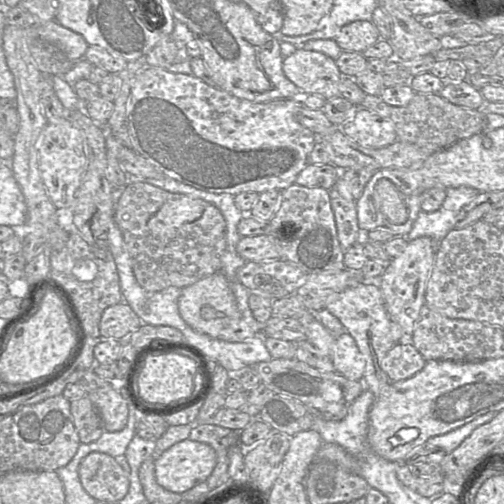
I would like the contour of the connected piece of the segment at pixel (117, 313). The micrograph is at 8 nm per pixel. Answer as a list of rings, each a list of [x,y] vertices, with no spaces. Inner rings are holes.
[[[116,304],[106,308],[99,323],[102,339],[122,339],[143,325],[140,318],[127,304]]]

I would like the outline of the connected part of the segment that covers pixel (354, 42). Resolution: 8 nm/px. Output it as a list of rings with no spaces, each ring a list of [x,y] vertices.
[[[354,21],[345,25],[334,38],[342,51],[363,53],[380,40],[380,34],[371,21]]]

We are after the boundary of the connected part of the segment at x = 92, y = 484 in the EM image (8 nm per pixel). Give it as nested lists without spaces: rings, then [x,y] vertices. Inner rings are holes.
[[[105,453],[88,454],[80,464],[79,477],[85,491],[98,502],[120,502],[129,490],[129,474]]]

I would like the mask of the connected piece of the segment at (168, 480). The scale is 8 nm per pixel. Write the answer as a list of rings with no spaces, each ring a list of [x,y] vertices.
[[[186,439],[154,461],[156,481],[168,491],[185,492],[206,481],[216,462],[216,452],[210,445]]]

